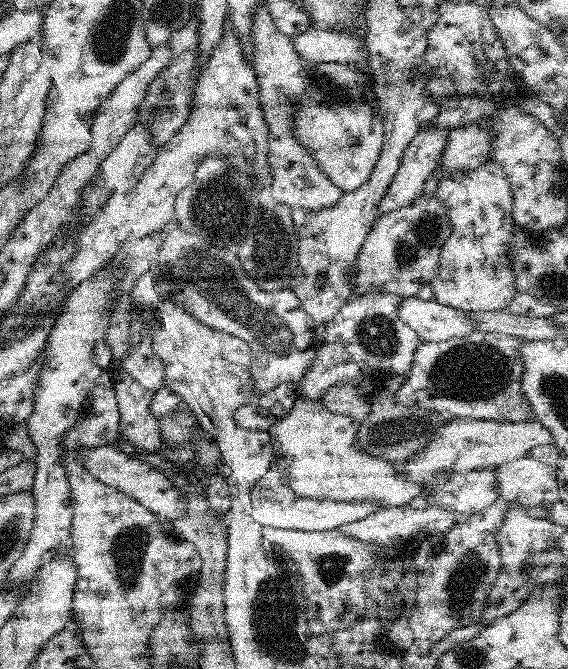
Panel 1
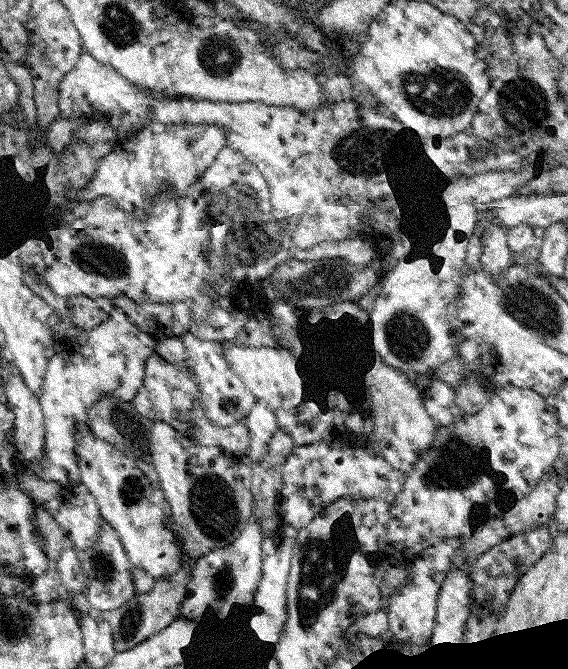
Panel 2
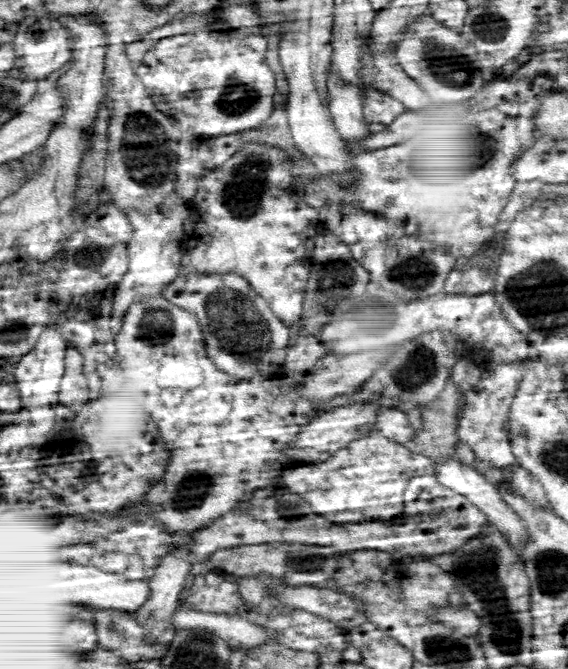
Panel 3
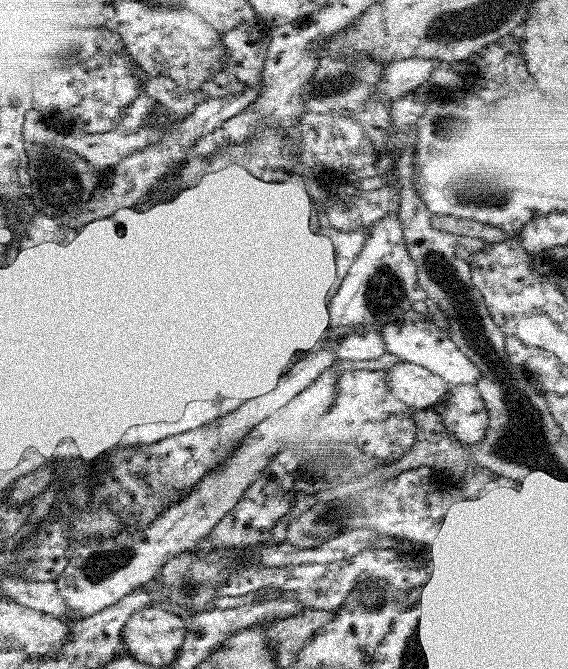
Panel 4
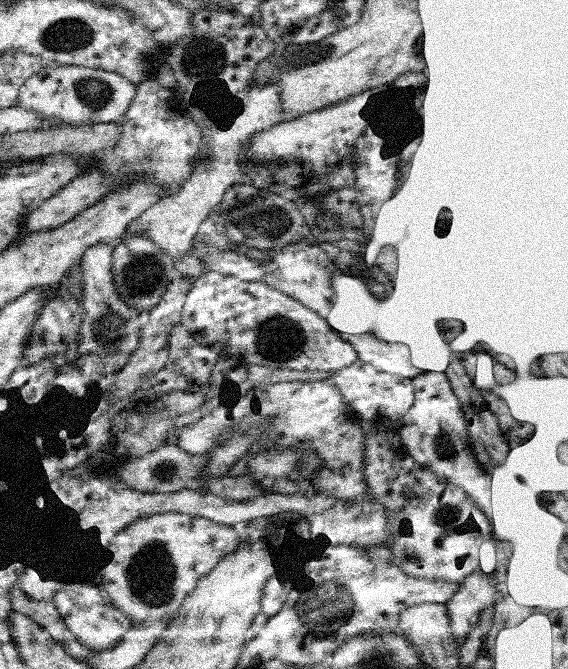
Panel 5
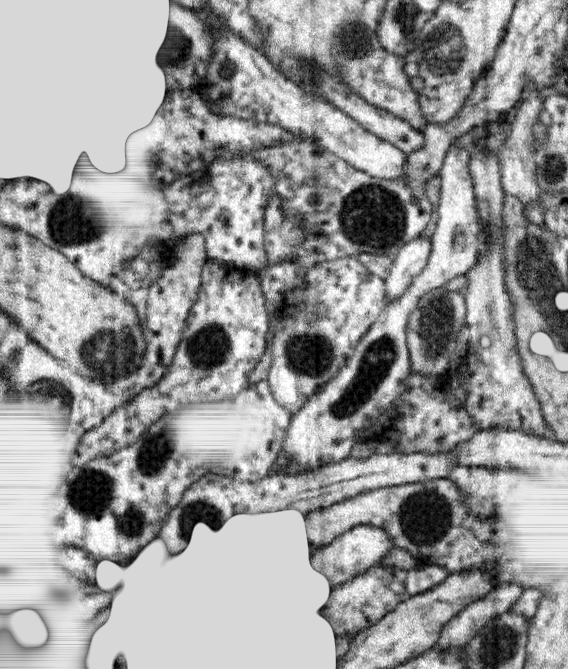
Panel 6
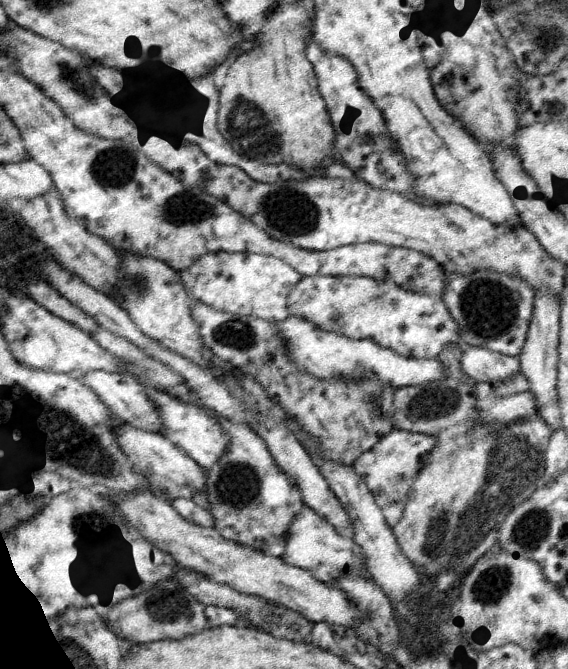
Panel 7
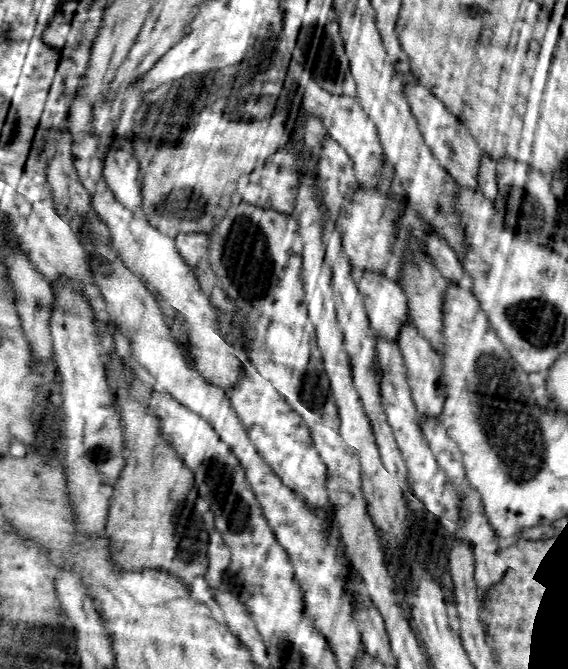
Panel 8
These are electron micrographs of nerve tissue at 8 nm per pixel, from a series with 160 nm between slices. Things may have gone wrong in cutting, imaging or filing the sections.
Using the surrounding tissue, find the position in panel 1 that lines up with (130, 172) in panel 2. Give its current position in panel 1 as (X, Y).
(141, 376)

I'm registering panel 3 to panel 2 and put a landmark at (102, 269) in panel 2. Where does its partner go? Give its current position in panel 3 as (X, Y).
(199, 497)

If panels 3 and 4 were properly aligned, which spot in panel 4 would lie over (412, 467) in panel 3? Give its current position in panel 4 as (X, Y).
(426, 377)

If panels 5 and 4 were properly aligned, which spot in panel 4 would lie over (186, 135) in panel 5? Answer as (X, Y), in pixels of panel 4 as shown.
(194, 136)

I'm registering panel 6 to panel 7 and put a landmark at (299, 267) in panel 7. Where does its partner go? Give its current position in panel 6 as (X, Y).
(256, 368)

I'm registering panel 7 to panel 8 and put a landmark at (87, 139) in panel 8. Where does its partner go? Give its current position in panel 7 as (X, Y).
(562, 390)

